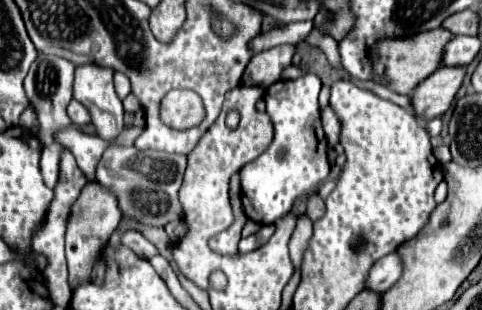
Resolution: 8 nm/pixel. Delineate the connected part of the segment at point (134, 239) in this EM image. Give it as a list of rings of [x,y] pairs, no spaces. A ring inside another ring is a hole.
[[[128,230],[128,234],[124,234],[122,238],[122,244],[132,248],[136,254],[140,254],[140,258],[152,258],[158,254],[158,248],[142,234],[136,234],[136,230]]]

